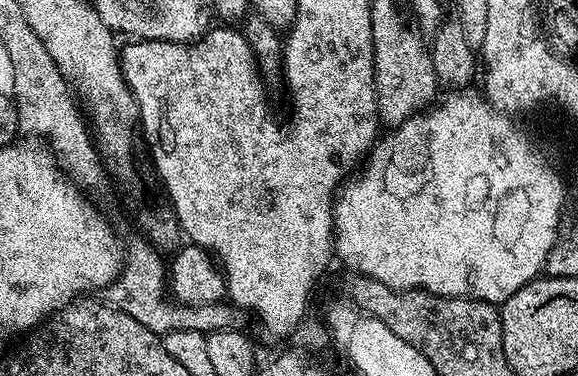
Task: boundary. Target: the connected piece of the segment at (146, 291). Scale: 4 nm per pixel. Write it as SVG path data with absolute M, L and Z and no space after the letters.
M148 241L137 242L130 245L127 250L125 269L121 271L121 277L113 283L111 293L112 301L117 309L124 310L139 324L143 324L148 330L158 336L164 336L171 330L202 330L212 332L232 327L234 311L225 304L212 305L182 305L176 301L161 298L157 290L166 289L167 266L157 259L158 251Z

